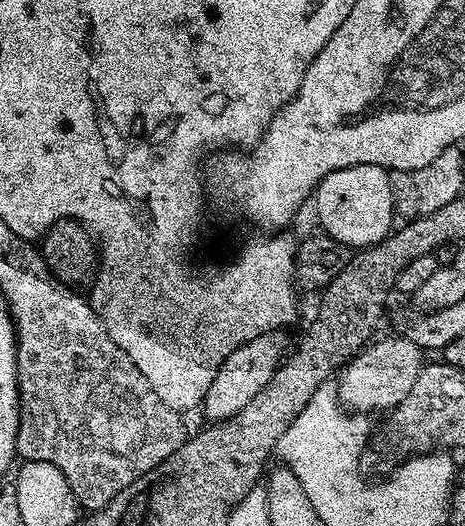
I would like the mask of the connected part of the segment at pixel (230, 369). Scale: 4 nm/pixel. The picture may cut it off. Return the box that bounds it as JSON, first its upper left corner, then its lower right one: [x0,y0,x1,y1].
[201,332,284,423]

